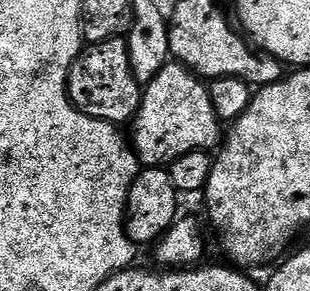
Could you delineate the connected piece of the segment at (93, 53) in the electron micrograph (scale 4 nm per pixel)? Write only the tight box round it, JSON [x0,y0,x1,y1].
[69,37,143,127]

